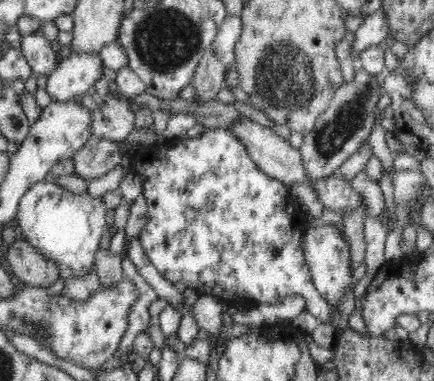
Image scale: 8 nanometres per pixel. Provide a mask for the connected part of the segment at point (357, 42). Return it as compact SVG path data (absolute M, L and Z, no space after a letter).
M378 9L371 15L364 18L358 30L355 32L355 39L351 44L350 54L354 63L358 63L358 55L365 48L374 44L384 45L386 38L390 36L388 19L384 9Z

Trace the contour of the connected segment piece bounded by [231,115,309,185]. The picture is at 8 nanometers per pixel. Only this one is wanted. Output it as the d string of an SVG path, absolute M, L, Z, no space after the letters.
M242 115L240 120L237 120L231 128L233 128L233 132L238 136L238 139L246 144L250 157L262 169L262 172L265 172L268 176L273 176L276 180L287 185L308 182L309 172L306 171L304 164L302 164L302 155L299 150L290 145L290 141L278 136L272 129L260 126L254 120Z

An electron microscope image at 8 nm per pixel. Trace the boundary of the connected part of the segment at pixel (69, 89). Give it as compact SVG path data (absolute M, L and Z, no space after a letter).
M72 54L60 60L50 76L47 76L46 92L54 102L74 101L77 96L94 88L94 82L101 77L103 65L99 54Z

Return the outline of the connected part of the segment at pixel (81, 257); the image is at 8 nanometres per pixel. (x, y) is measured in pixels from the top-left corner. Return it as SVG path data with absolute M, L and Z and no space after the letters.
M42 180L34 183L22 196L15 216L25 237L45 257L59 265L69 266L74 276L84 276L92 269L100 238L106 233L109 220L102 197L89 193L77 195L58 185L57 182Z

